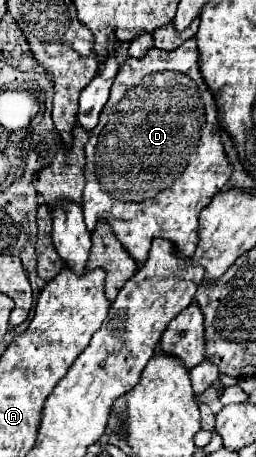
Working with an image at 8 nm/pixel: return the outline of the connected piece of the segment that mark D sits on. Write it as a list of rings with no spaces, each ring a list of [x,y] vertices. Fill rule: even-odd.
[[[188,39],[186,43],[182,43],[182,47],[178,47],[172,53],[160,51],[160,49],[150,49],[142,59],[134,59],[128,57],[128,61],[122,65],[120,73],[114,79],[112,91],[110,91],[110,99],[100,115],[98,125],[94,127],[94,131],[90,131],[90,141],[86,143],[86,167],[84,167],[84,175],[86,175],[86,187],[84,187],[84,201],[82,201],[82,211],[84,211],[84,221],[90,233],[94,233],[96,223],[98,221],[106,221],[112,229],[112,233],[118,237],[118,241],[122,243],[122,247],[126,247],[126,253],[136,261],[136,265],[140,267],[146,259],[148,259],[148,251],[152,245],[152,239],[160,237],[166,239],[174,245],[174,251],[178,249],[178,257],[180,259],[188,259],[194,255],[194,249],[198,245],[198,215],[200,211],[206,207],[206,203],[210,203],[210,199],[222,191],[222,187],[228,183],[230,175],[232,175],[232,165],[228,161],[228,157],[224,155],[224,147],[220,143],[220,125],[218,125],[218,109],[214,103],[212,93],[208,91],[200,71],[198,71],[198,51],[196,51],[196,39]]]

